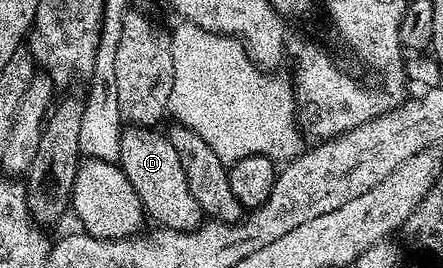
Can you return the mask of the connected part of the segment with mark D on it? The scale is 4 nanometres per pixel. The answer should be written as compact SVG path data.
M132 127L119 134L118 148L120 158L118 164L123 169L134 191L144 205L145 214L152 217L164 229L175 229L177 233L186 233L189 229L197 229L202 224L202 214L198 199L190 195L190 187L186 183L186 175L182 171L182 163L178 153L168 142L167 136L151 137L151 132L140 127Z

